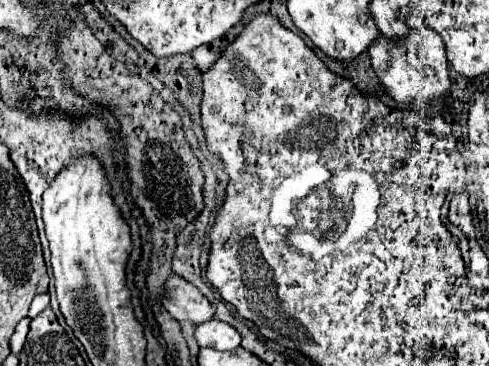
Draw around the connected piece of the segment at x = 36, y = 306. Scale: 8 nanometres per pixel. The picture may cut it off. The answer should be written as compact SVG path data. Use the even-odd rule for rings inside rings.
M37 295L31 303L31 309L29 309L29 317L37 317L41 311L45 311L49 307L49 295Z

